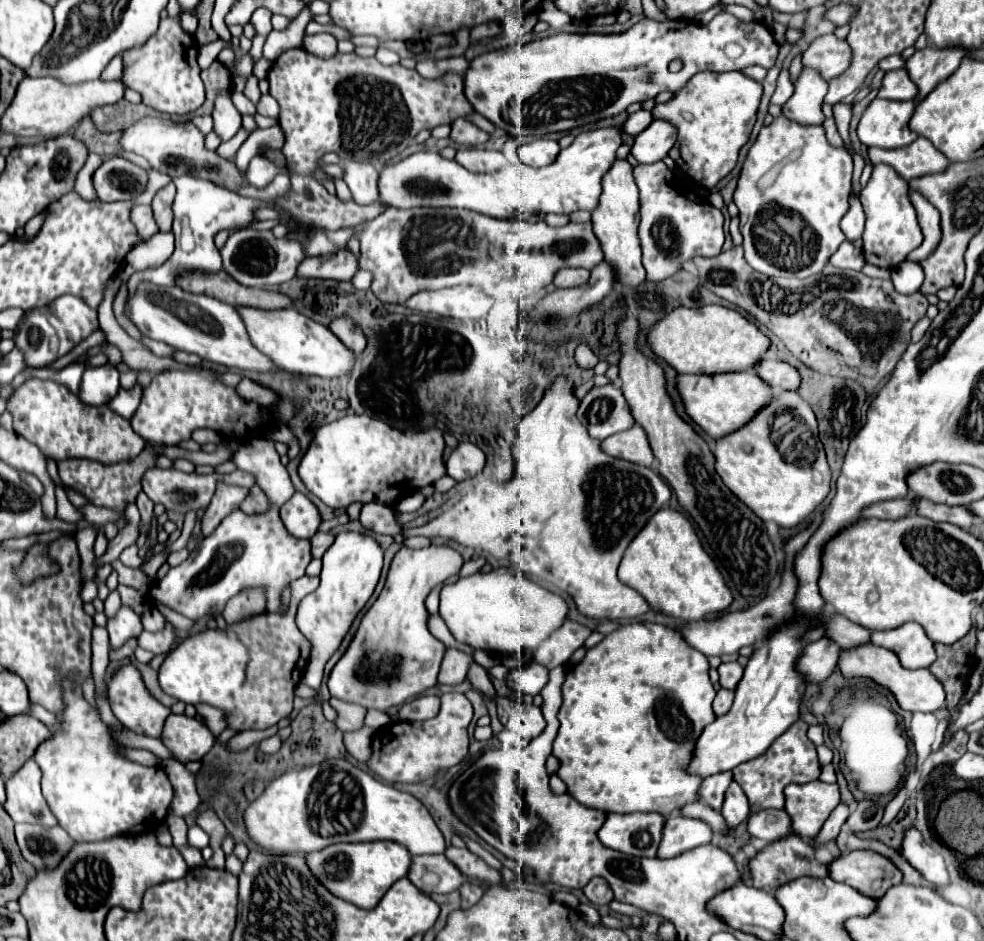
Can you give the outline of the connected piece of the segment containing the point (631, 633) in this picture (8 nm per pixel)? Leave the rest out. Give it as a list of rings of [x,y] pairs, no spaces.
[[[652,622],[624,624],[622,628],[608,634],[600,644],[590,648],[586,652],[584,660],[578,662],[566,674],[566,680],[562,684],[562,706],[560,706],[560,712],[558,712],[560,728],[558,728],[554,746],[552,746],[552,754],[560,760],[560,768],[558,768],[556,774],[566,782],[568,794],[572,794],[572,798],[576,798],[580,804],[584,804],[588,808],[594,808],[594,810],[602,810],[606,814],[610,814],[610,812],[616,812],[616,814],[658,812],[666,818],[686,804],[700,802],[700,786],[702,786],[704,778],[688,772],[688,766],[694,758],[694,748],[696,748],[696,742],[698,742],[704,726],[708,726],[716,720],[716,714],[712,710],[712,700],[714,700],[716,690],[710,682],[708,668],[710,668],[710,664],[708,664],[706,656],[700,654],[698,650],[692,650],[692,646],[688,646],[688,642],[684,642],[684,638],[680,638],[680,634],[676,634],[676,630],[672,630],[668,626],[662,626],[662,624],[652,624]]]

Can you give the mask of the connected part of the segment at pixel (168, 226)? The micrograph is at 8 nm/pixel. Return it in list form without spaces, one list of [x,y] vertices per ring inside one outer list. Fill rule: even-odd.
[[[170,182],[162,190],[158,190],[154,200],[152,200],[154,220],[156,220],[156,224],[158,224],[158,228],[162,232],[170,232],[172,230],[172,202],[174,202],[174,194],[176,194],[176,186],[172,186],[172,182]]]

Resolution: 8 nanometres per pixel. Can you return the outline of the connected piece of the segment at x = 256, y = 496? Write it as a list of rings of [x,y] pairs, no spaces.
[[[252,486],[248,498],[240,504],[240,510],[246,514],[262,514],[268,512],[268,508],[270,508],[270,500],[260,486]]]

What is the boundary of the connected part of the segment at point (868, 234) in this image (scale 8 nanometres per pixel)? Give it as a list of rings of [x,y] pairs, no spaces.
[[[878,164],[872,172],[868,186],[860,192],[860,202],[866,214],[866,228],[862,234],[862,250],[866,264],[884,270],[896,268],[900,262],[906,260],[912,250],[922,244],[916,210],[912,208],[912,202],[908,198],[908,182],[900,178],[888,164]]]

